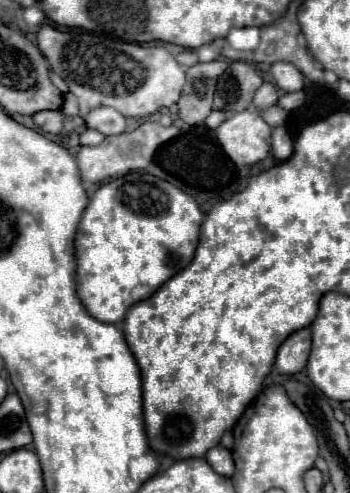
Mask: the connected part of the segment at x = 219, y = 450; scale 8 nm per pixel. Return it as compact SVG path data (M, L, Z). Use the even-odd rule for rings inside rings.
M215 446L213 450L209 450L205 460L213 466L213 470L217 474L223 474L223 476L231 476L233 474L233 458L231 458L231 452L227 448Z

